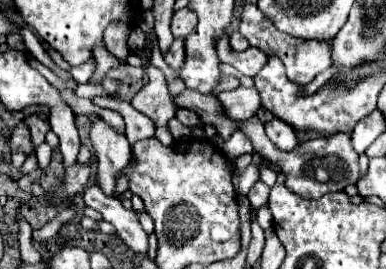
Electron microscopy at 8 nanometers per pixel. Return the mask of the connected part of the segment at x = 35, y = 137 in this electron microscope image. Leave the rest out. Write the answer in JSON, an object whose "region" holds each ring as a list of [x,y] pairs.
{"region":[[[32,115],[26,119],[28,125],[30,125],[30,133],[32,133],[32,145],[38,147],[38,145],[45,142],[46,133],[50,131],[50,123],[48,119],[42,119],[38,115]]]}

